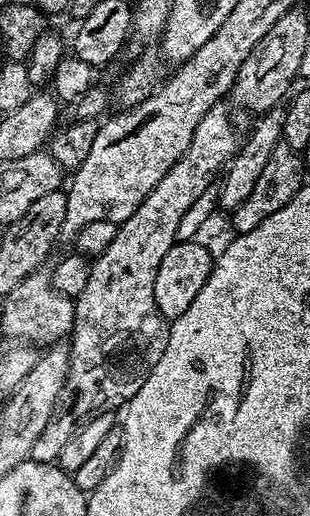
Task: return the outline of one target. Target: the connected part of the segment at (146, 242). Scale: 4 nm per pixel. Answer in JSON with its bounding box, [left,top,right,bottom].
[31,102,238,464]

